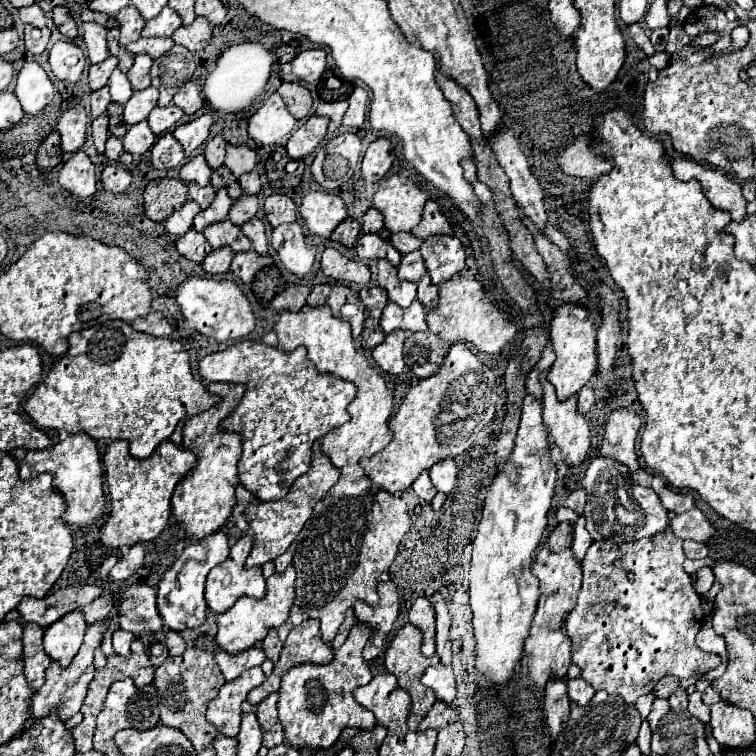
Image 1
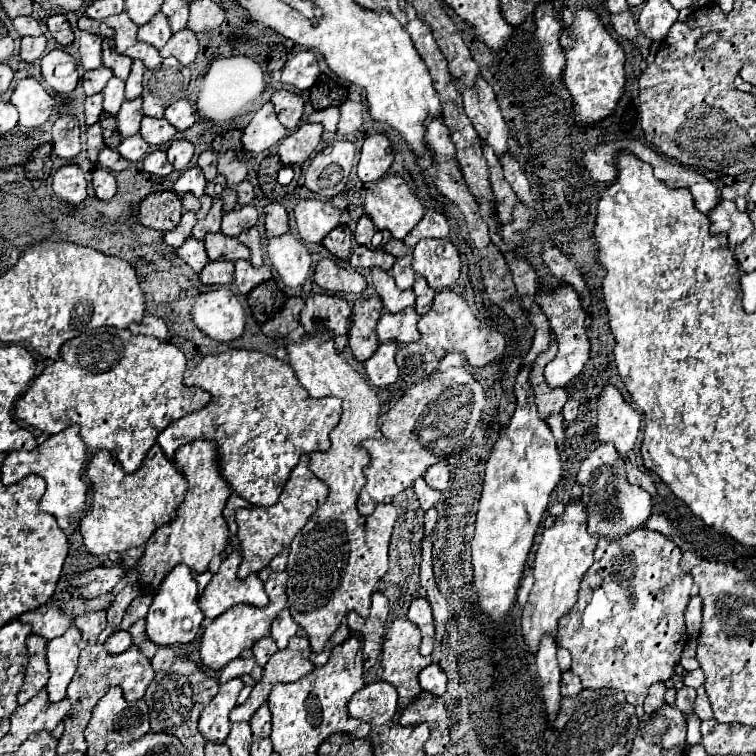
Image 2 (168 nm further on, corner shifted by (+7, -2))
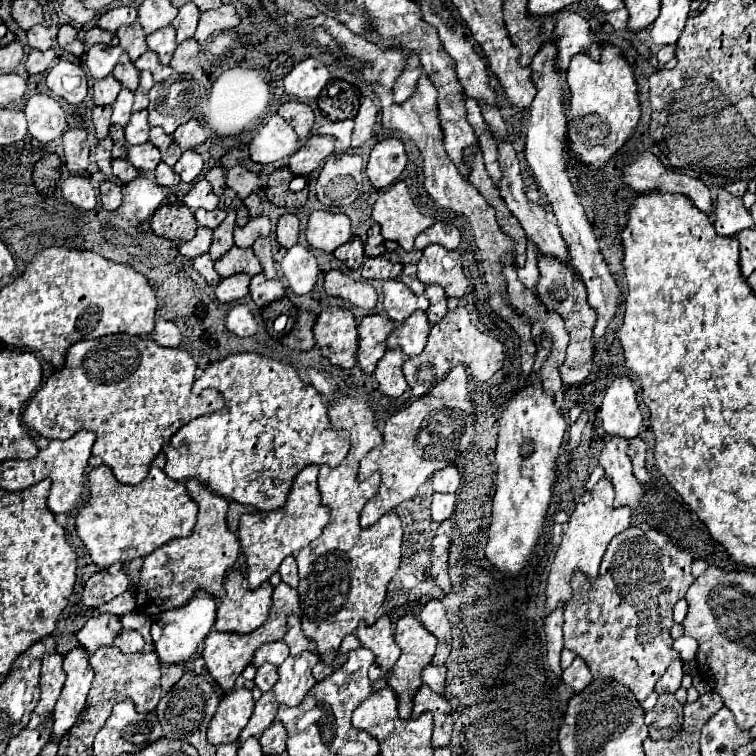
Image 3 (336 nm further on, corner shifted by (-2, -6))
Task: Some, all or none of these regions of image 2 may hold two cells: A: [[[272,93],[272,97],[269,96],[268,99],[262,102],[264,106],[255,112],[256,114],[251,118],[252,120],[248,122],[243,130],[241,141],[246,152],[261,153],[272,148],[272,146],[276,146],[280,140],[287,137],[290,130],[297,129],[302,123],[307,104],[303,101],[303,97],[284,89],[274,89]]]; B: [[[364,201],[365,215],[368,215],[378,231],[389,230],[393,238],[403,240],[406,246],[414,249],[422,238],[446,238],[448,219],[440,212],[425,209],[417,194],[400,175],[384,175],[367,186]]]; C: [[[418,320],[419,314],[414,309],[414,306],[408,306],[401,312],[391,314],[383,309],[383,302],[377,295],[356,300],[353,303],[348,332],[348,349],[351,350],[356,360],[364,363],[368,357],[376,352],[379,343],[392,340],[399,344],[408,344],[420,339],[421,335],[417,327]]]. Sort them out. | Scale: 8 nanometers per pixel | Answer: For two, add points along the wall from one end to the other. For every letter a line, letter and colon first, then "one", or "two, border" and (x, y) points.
A: two, border (268, 99), (279, 121), (289, 130)
B: two, border (425, 209), (423, 215), (403, 239)
C: two, border (384, 310), (379, 315), (375, 325), (379, 342)

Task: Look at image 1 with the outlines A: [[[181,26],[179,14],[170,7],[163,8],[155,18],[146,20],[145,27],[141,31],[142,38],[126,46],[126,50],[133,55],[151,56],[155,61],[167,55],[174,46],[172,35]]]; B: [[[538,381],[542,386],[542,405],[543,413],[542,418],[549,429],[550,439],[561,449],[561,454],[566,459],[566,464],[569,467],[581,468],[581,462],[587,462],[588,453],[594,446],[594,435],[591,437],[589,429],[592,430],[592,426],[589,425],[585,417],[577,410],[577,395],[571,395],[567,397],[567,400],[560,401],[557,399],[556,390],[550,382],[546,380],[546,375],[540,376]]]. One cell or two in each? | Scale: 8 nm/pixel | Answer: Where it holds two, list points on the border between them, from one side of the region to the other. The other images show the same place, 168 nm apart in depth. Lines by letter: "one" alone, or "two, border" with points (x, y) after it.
A: two, border (142, 37), (157, 36), (171, 37)
B: one

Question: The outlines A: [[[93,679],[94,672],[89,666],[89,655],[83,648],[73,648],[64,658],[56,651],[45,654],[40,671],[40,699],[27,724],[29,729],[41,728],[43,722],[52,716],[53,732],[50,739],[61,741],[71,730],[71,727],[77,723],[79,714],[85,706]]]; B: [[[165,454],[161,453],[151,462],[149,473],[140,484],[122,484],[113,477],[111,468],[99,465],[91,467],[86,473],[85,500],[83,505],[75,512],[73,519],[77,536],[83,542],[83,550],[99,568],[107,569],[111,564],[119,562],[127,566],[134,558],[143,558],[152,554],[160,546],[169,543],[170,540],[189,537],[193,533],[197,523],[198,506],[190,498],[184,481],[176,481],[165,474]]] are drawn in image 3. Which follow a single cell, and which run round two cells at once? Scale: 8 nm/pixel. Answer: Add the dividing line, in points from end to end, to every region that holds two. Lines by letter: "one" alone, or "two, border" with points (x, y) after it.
A: two, border (64, 658), (62, 670), (65, 674), (65, 679), (60, 694), (54, 703), (52, 715)
B: one

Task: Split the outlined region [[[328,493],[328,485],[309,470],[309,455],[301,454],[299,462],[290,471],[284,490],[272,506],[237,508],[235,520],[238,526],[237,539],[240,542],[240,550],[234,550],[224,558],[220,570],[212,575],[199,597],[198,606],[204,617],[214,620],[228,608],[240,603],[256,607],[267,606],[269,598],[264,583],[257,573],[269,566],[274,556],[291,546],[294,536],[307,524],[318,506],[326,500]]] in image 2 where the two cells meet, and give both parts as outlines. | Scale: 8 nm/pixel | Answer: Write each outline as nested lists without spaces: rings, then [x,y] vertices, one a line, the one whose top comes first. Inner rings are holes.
[[[301,454],[299,462],[290,471],[284,490],[272,506],[237,508],[235,511],[237,539],[240,542],[239,551],[242,553],[238,577],[243,579],[250,574],[260,572],[262,568],[269,566],[274,556],[291,546],[294,536],[307,524],[318,506],[326,500],[328,493],[328,485],[309,470],[309,455]]]
[[[234,550],[224,558],[220,570],[212,575],[198,599],[198,606],[204,617],[214,620],[228,608],[240,603],[256,607],[267,606],[269,598],[257,573],[243,579],[238,577],[241,562],[241,551]]]

